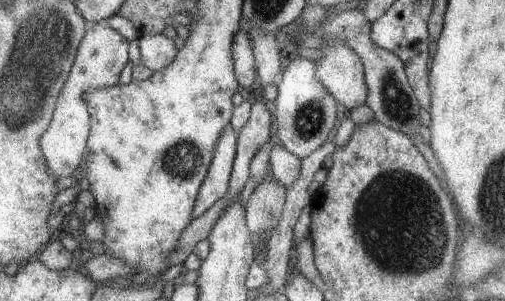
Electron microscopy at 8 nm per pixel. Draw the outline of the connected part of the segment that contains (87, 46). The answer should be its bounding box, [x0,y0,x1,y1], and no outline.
[39,22,129,182]

